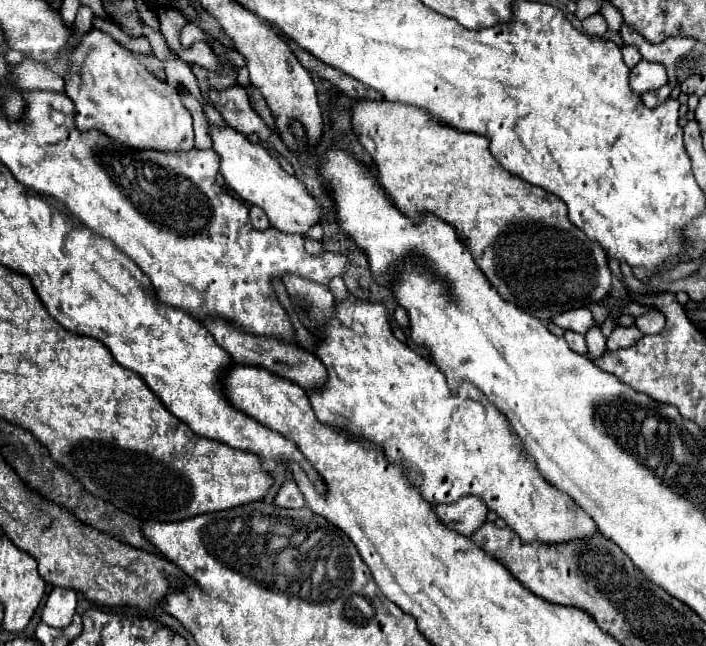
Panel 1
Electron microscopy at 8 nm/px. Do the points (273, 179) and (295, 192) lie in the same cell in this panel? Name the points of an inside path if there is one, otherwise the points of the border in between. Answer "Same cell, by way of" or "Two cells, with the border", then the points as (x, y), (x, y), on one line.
Same cell, by way of (284, 187)

